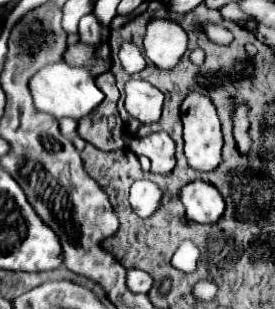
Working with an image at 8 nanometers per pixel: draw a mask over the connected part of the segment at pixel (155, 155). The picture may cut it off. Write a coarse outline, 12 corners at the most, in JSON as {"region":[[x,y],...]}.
{"region":[[166,132],[132,138],[130,150],[151,161],[151,172],[169,175],[175,143]]}

